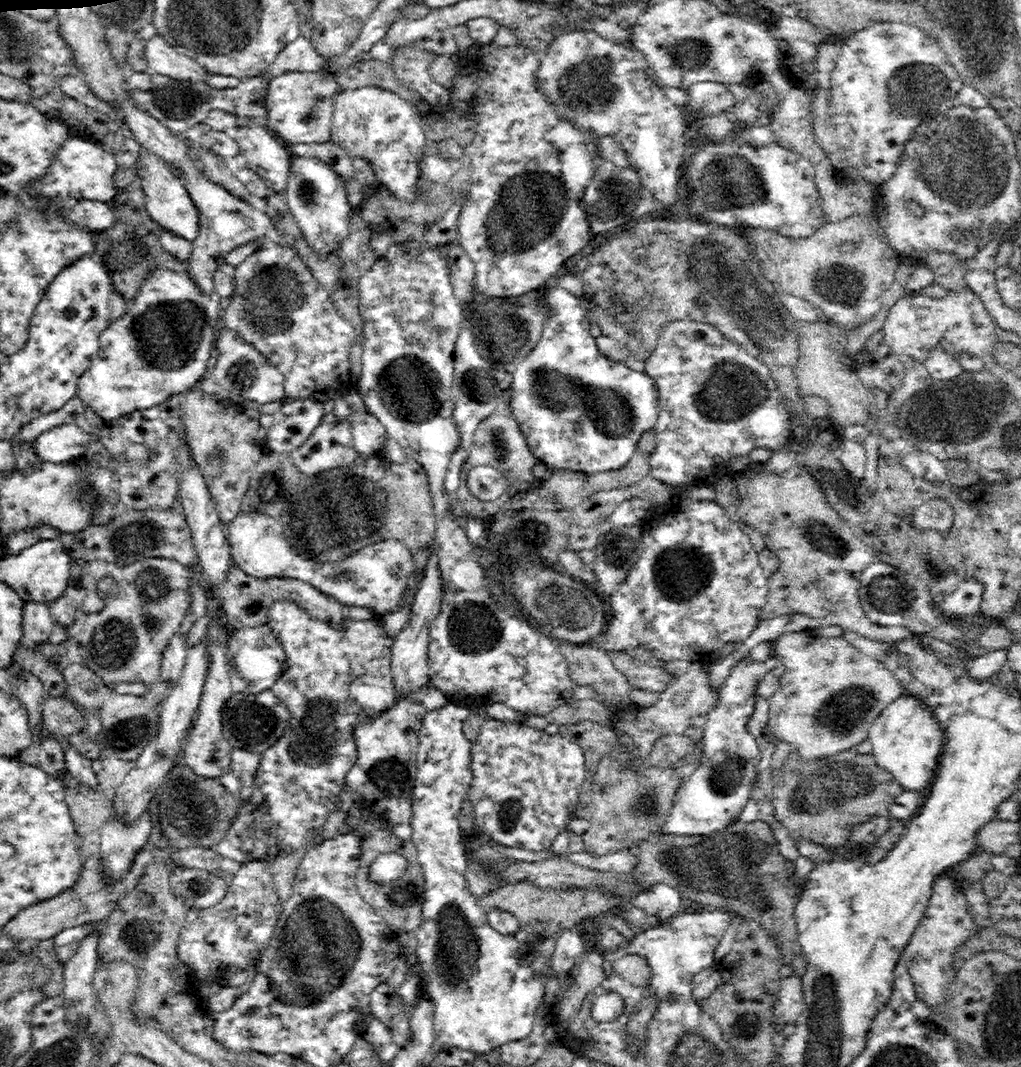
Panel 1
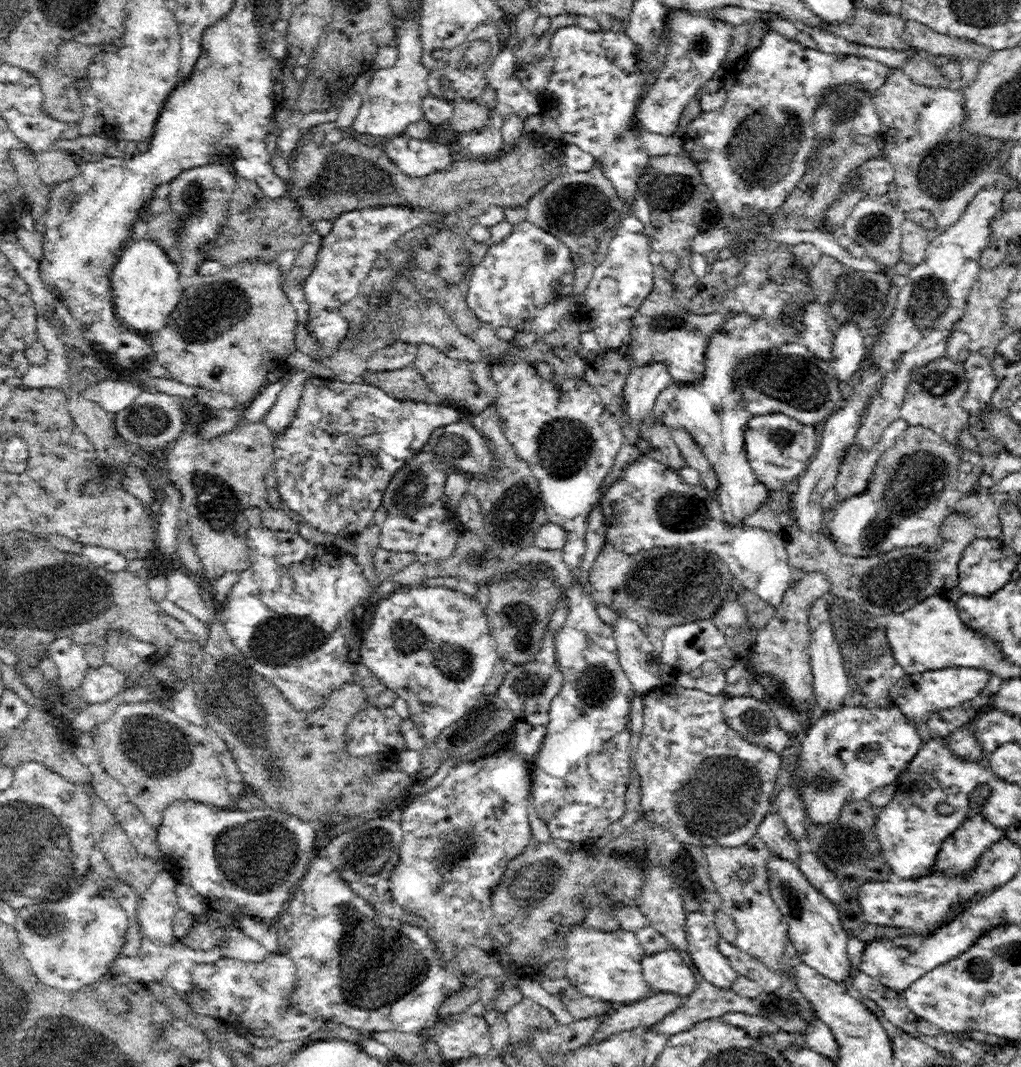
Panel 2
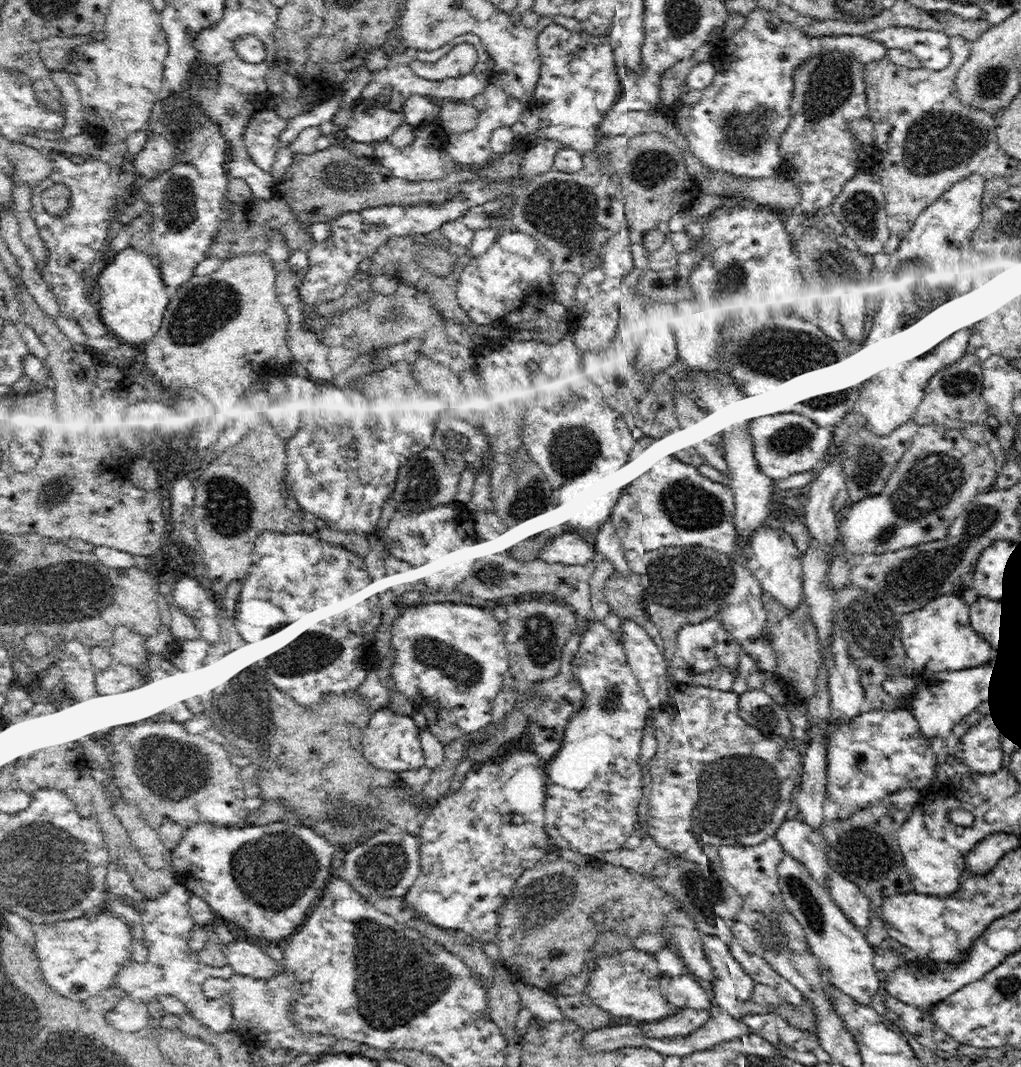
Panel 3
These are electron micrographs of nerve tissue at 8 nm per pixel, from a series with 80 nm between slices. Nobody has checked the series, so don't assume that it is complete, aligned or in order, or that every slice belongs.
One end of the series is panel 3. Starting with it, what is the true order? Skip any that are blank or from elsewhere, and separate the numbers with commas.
3, 2, 1

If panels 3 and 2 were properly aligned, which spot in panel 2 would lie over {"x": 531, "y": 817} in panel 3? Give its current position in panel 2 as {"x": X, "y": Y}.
{"x": 519, "y": 804}

